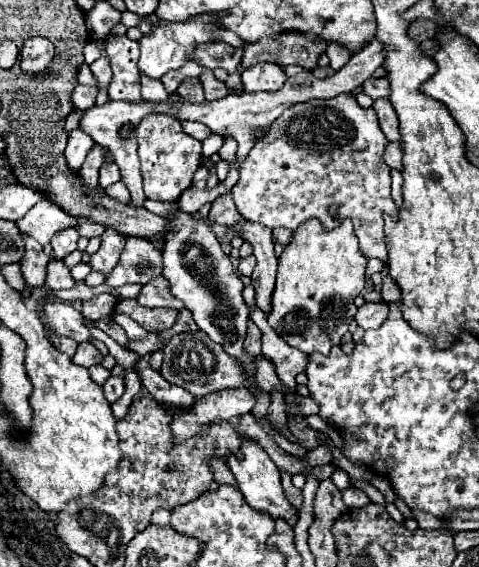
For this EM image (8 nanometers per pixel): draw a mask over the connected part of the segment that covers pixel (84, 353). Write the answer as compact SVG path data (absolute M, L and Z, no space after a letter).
M84 342L84 344L78 346L78 350L76 350L76 354L74 354L72 360L74 360L74 364L78 364L78 366L90 368L90 366L96 366L96 364L102 362L102 354L98 352L98 348L96 348L94 344Z

